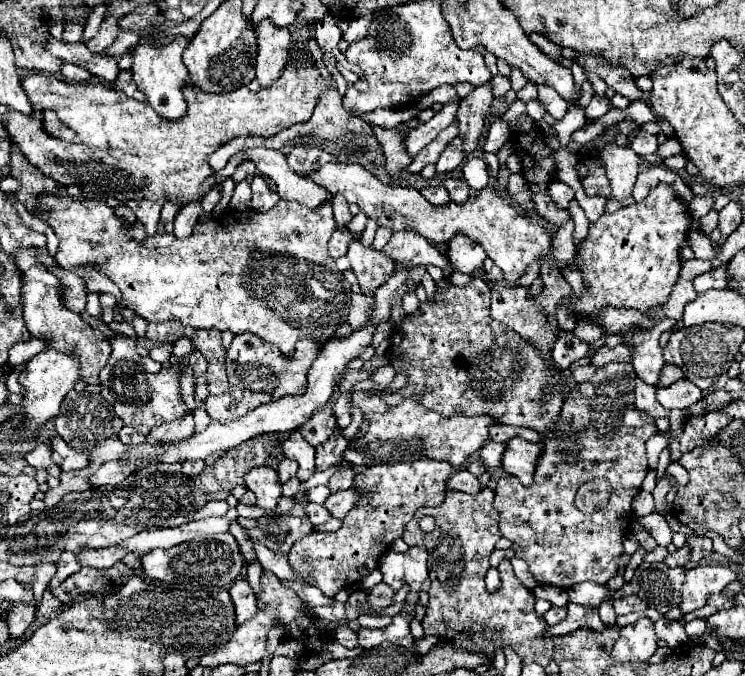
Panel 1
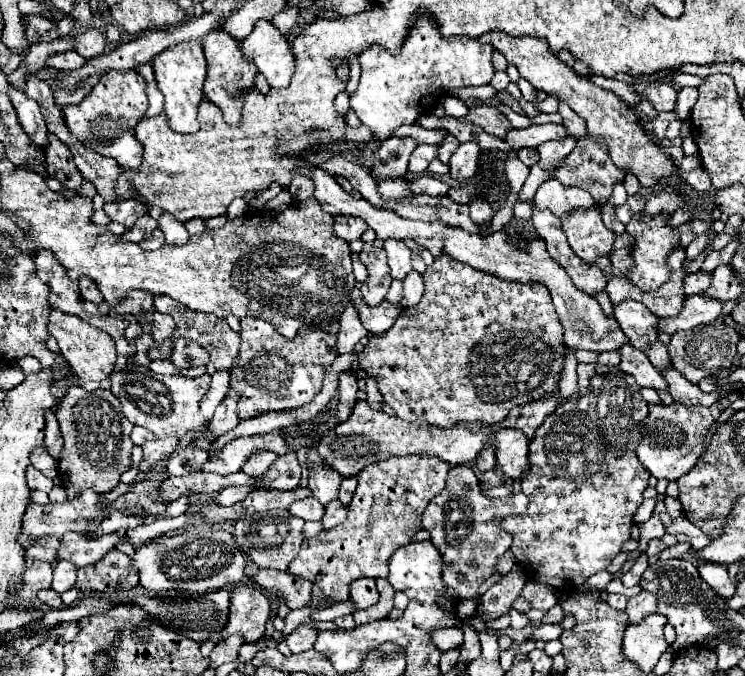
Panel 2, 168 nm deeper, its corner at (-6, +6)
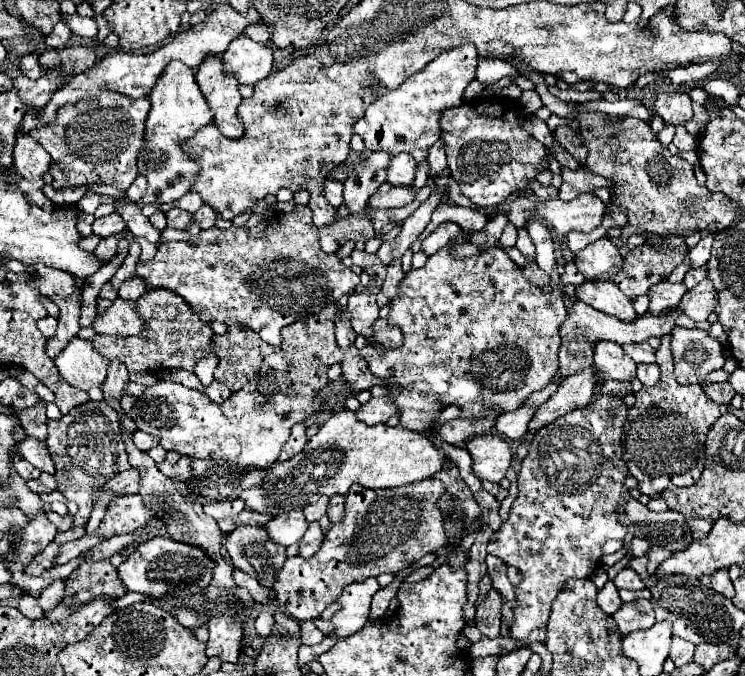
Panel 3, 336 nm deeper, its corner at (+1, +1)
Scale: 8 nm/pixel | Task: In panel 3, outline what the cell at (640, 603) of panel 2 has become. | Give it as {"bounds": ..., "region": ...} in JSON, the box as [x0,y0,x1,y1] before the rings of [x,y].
{"bounds":[612,599,656,635],"region":[[[636,599],[630,603],[624,603],[614,615],[612,619],[618,623],[618,629],[622,635],[628,635],[632,631],[640,631],[640,629],[650,629],[656,619],[654,619],[654,611],[648,599]]]}

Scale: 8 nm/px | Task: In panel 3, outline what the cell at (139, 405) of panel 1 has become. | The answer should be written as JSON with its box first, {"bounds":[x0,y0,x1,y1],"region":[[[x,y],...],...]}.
{"bounds":[130,381,320,473],"region":[[[158,381],[152,387],[146,387],[144,393],[138,397],[134,403],[130,417],[136,421],[136,427],[148,435],[154,435],[160,439],[160,445],[168,451],[178,451],[182,455],[192,455],[198,459],[216,459],[216,461],[230,461],[242,473],[248,469],[268,469],[270,463],[278,459],[278,453],[282,445],[290,437],[290,427],[296,423],[302,423],[310,413],[318,411],[320,405],[316,403],[316,391],[312,391],[308,385],[292,385],[288,389],[288,395],[276,393],[270,399],[260,397],[252,385],[246,385],[244,389],[232,393],[222,405],[214,403],[206,393],[188,389],[180,383],[168,383],[168,381]]]}

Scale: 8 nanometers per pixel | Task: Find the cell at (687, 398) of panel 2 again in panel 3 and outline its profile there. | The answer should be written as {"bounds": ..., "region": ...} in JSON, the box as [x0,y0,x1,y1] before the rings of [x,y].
{"bounds":[638,365,660,387],"region":[[[638,365],[638,379],[644,387],[654,387],[660,381],[658,365]]]}

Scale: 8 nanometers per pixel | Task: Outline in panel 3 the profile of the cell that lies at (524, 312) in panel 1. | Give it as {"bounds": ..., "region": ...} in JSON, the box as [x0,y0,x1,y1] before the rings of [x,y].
{"bounds":[600,235,688,299],"region":[[[648,235],[648,241],[640,247],[634,247],[622,263],[622,269],[618,275],[614,277],[600,277],[602,281],[612,281],[614,285],[618,285],[618,289],[628,295],[630,299],[638,297],[638,295],[646,295],[648,289],[652,285],[656,285],[658,281],[662,281],[664,277],[668,277],[684,259],[688,253],[688,245],[684,243],[684,237],[658,237],[658,235]]]}

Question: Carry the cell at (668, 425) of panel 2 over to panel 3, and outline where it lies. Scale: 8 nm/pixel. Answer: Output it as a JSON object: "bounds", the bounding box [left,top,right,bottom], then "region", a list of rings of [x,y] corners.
{"bounds":[622,335,728,495],"region":[[[670,335],[662,337],[662,345],[656,351],[656,363],[660,365],[660,385],[656,387],[644,387],[636,393],[636,403],[630,409],[630,417],[626,419],[624,433],[622,433],[622,445],[624,445],[624,461],[628,471],[638,479],[640,491],[646,495],[660,495],[668,487],[688,487],[698,481],[702,469],[704,469],[704,441],[706,433],[712,427],[712,423],[722,417],[728,407],[716,405],[714,401],[708,401],[702,393],[700,385],[680,385],[674,377],[674,363],[670,353]]]}

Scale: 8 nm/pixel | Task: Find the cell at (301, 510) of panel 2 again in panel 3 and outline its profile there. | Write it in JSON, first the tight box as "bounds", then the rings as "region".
{"bounds":[266,509,308,547],"region":[[[292,509],[292,511],[280,513],[272,521],[268,521],[266,529],[268,529],[270,539],[288,547],[302,539],[302,535],[308,529],[308,521],[306,521],[302,509]]]}

